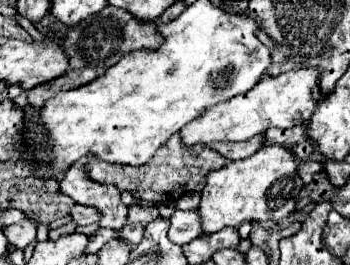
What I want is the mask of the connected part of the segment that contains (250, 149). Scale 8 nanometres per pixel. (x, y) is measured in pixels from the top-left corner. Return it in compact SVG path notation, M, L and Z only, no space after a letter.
M264 135L252 137L250 141L242 141L242 143L226 143L226 141L210 143L210 147L220 155L224 155L226 159L246 159L252 153L256 153L262 145L264 145Z

